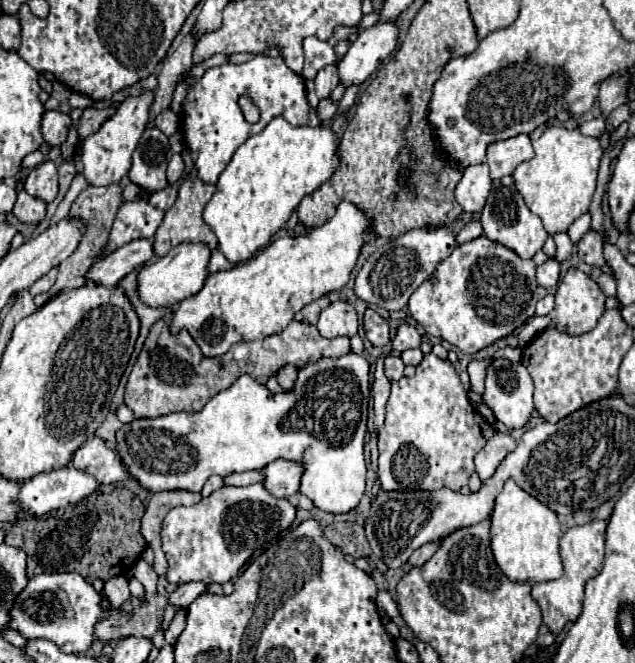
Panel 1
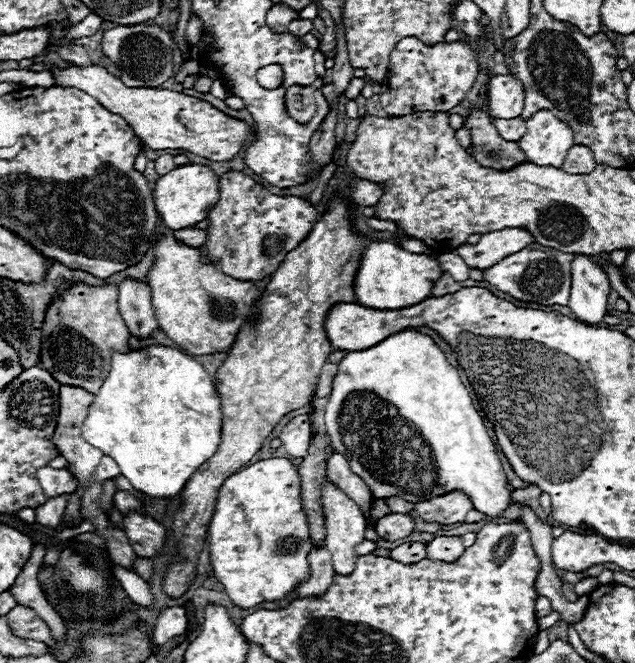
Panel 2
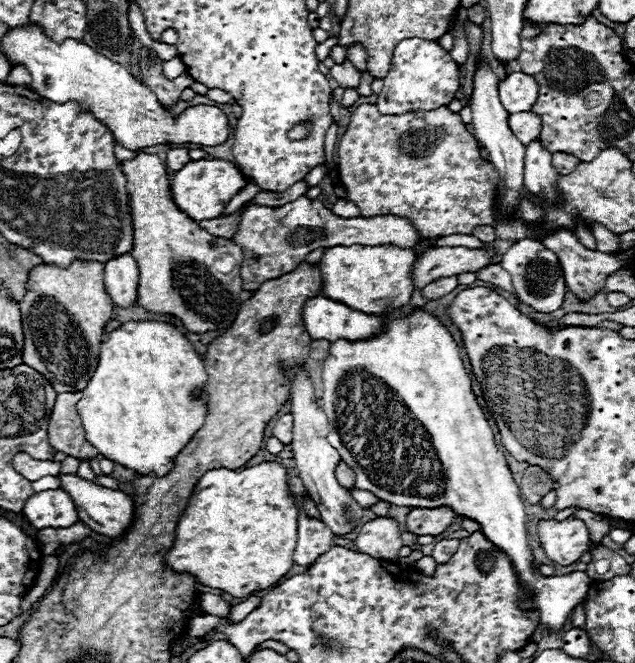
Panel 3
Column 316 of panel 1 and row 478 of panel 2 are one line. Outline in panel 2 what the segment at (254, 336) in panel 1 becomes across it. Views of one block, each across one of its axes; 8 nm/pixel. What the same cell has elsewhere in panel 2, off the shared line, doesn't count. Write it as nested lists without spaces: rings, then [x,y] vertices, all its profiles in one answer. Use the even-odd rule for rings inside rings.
[[[268,458],[260,460],[224,480],[218,490],[214,516],[208,526],[210,544],[210,566],[216,580],[224,586],[224,592],[240,608],[252,608],[264,600],[286,598],[304,576],[308,576],[308,550],[312,548],[312,538],[308,530],[308,520],[302,510],[300,498],[300,476],[288,458]]]

